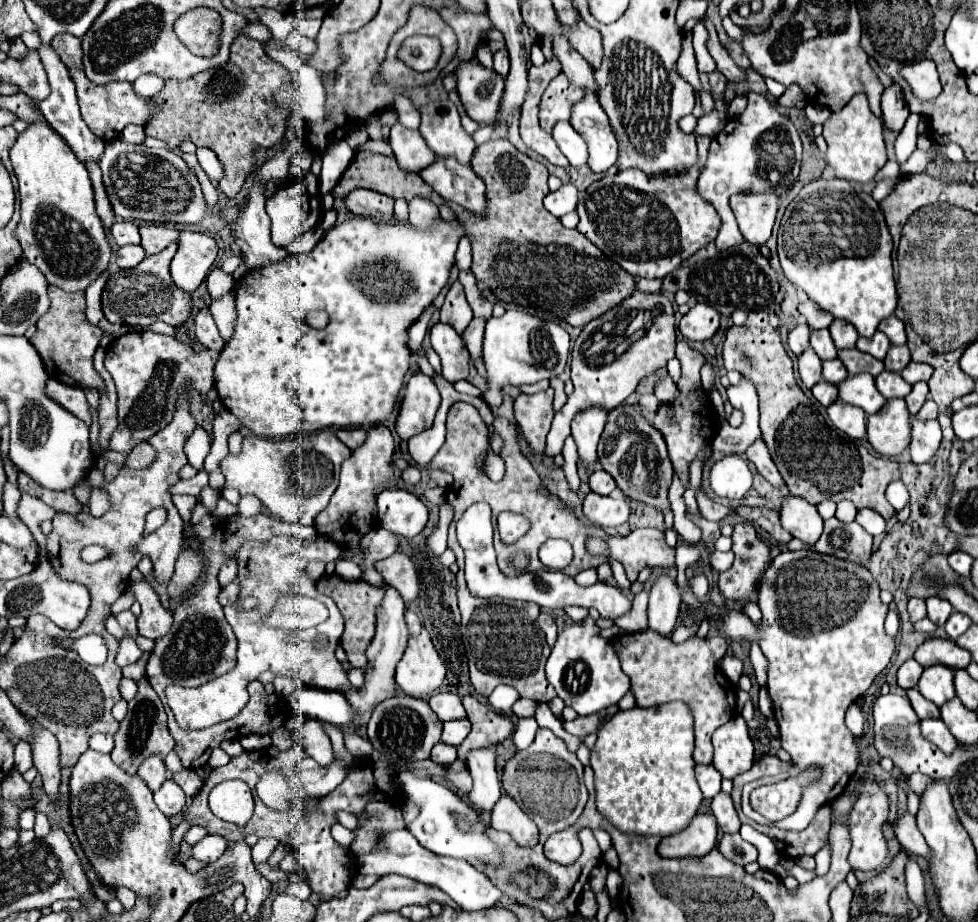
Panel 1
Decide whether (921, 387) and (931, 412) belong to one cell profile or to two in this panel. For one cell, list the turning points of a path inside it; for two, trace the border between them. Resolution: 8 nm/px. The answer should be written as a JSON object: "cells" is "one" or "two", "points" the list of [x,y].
{"cells":"two","points":[[915,416],[922,409],[924,402],[926,402],[927,399],[929,399]]}

